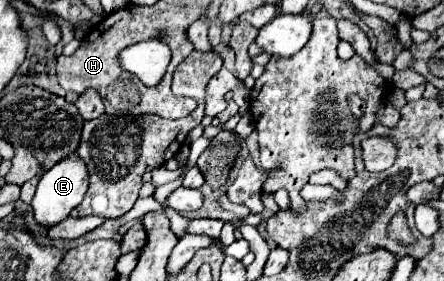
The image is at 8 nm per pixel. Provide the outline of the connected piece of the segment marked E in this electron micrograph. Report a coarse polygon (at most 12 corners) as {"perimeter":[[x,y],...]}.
{"perimeter":[[73,151],[47,169],[33,197],[37,223],[53,227],[77,207],[89,173]]}

